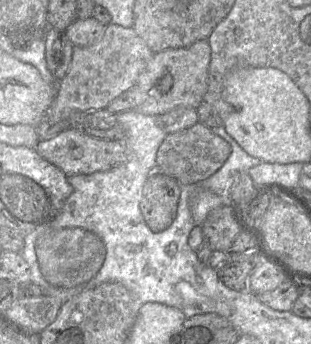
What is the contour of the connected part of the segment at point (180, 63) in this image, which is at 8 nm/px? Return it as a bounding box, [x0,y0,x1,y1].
[130,40,211,116]

